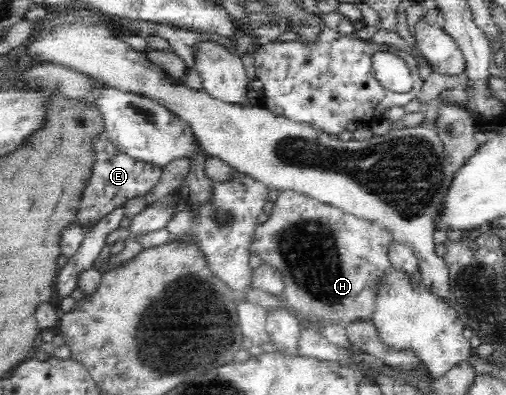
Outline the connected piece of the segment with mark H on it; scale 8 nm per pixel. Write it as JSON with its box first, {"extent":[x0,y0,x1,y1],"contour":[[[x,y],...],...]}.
{"extent":[248,189,393,327],"contour":[[[291,189],[280,191],[280,196],[278,196],[278,200],[274,203],[273,209],[268,220],[262,226],[258,224],[256,231],[253,233],[252,240],[248,242],[248,251],[250,251],[250,254],[258,254],[264,264],[278,269],[278,272],[280,272],[285,281],[284,296],[288,305],[292,306],[298,313],[298,316],[302,318],[323,318],[323,320],[329,320],[343,327],[348,322],[354,322],[354,320],[370,321],[373,306],[373,288],[374,284],[376,284],[376,278],[381,276],[392,265],[388,260],[388,244],[393,240],[392,234],[386,228],[382,227],[382,225],[376,223],[376,221],[360,219],[351,214],[346,214],[339,208],[334,208],[330,204],[320,203],[303,193],[298,193]]]}

